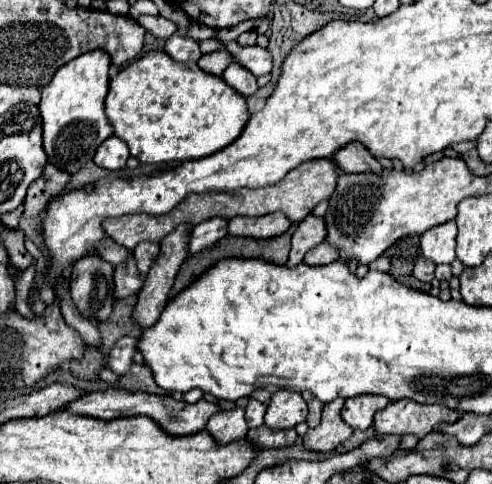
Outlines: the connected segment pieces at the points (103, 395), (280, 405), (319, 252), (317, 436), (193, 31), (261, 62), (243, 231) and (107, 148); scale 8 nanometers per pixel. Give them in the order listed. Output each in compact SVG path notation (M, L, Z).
M108 387L106 391L96 391L96 393L88 393L82 399L70 403L66 407L72 413L78 415L88 415L88 417L96 417L96 419L118 419L118 417L128 417L128 415L146 415L150 419L154 419L166 433L170 435L192 435L198 433L206 427L208 419L220 411L216 403L208 403L208 401L198 401L194 405L186 403L186 401L178 401L172 399L170 395L150 395L150 393L130 393L118 387Z
M280 389L272 395L272 401L266 411L266 425L272 429L288 429L304 423L308 415L308 405L300 393Z
M322 241L320 245L316 245L312 251L308 251L308 255L304 257L306 265L326 265L336 261L340 255L336 255L336 247L332 247L330 243Z
M334 399L328 405L324 405L322 423L314 429L308 429L308 433L304 435L304 447L306 449L318 451L318 453L334 451L336 445L344 443L352 435L354 429L348 427L340 419L342 405L344 405L344 399Z
M192 22L189 27L188 35L196 41L214 38L216 29L208 27L204 24Z
M236 41L224 43L224 47L234 55L234 59L244 65L246 69L250 69L256 77L258 75L266 75L272 71L272 55L262 49L262 47L240 47Z
M268 213L260 217L242 217L238 215L236 219L230 219L228 233L230 235L240 235L240 237L254 237L254 239L270 239L276 235L282 235L290 227L290 219L280 213Z
M112 135L108 141L102 143L102 147L98 147L98 151L94 155L94 163L104 169L116 171L116 169L126 167L128 157L130 157L128 145L122 139L118 139L116 135Z

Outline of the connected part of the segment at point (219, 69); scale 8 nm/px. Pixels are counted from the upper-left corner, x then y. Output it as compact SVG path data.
M218 49L218 51L212 51L212 53L206 53L200 57L198 65L200 69L204 69L206 73L212 73L212 75L222 75L224 69L232 63L232 55L226 51L226 49Z

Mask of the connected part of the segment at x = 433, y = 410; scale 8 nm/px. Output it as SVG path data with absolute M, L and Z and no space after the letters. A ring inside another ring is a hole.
M408 399L394 401L380 409L374 417L374 429L378 435L406 435L414 433L424 437L434 431L442 421L458 419L458 413L444 405L420 405Z

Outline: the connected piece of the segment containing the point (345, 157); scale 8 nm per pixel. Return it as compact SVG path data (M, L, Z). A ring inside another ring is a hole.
M358 141L346 143L344 147L340 147L334 155L332 155L334 163L338 169L342 169L344 173L364 173L364 171L374 171L380 173L382 165L378 163L378 159Z

